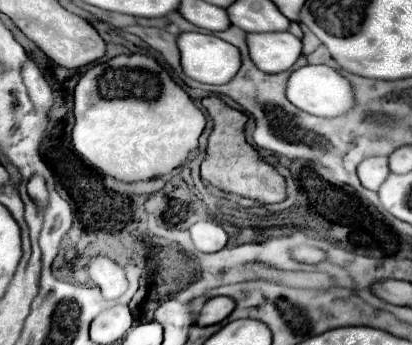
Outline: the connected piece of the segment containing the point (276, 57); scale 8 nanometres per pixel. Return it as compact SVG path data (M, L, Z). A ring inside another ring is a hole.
M291 32L249 34L251 60L267 74L289 70L301 56L303 42Z

